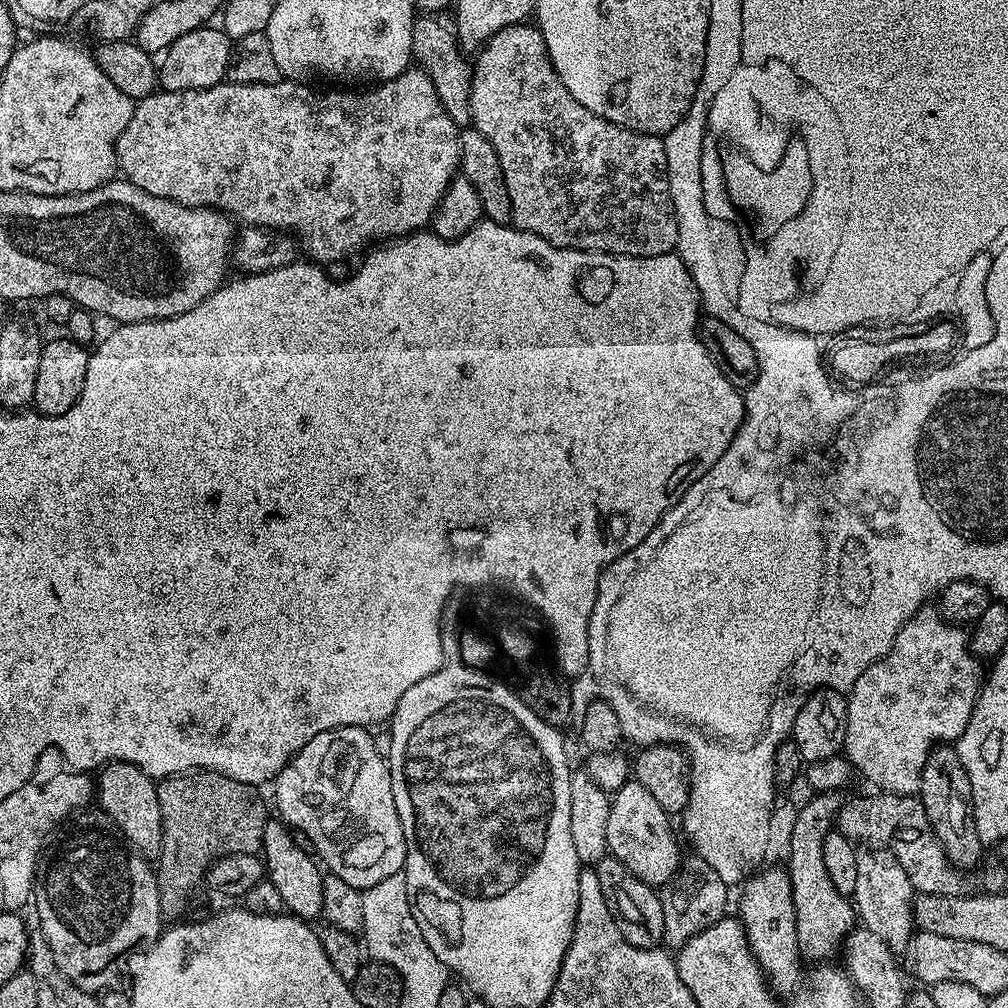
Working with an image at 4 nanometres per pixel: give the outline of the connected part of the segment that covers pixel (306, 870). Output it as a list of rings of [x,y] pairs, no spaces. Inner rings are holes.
[[[269,819],[264,826],[262,859],[266,869],[266,878],[274,886],[274,890],[278,890],[278,894],[282,894],[284,908],[291,915],[305,922],[315,921],[315,916],[319,917],[324,910],[322,882],[325,873],[322,871],[321,865],[314,859],[313,853],[302,850],[294,842],[288,825],[279,819]]]

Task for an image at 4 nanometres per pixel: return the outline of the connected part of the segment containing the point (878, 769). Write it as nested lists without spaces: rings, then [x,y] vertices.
[[[921,607],[918,614],[902,626],[892,649],[860,675],[846,696],[848,725],[843,755],[859,775],[861,772],[870,783],[877,784],[877,789],[895,792],[897,796],[919,793],[926,758],[941,742],[960,739],[982,687],[982,664],[969,648],[969,633],[941,618],[935,607],[928,607]]]

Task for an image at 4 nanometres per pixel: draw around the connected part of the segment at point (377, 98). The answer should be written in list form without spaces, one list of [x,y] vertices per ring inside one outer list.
[[[410,66],[401,76],[395,76],[393,80],[365,87],[368,88],[365,92],[315,92],[304,84],[295,84],[296,82],[292,78],[282,78],[273,84],[221,82],[198,90],[153,92],[131,109],[130,122],[116,143],[119,171],[134,186],[158,198],[170,198],[191,208],[219,208],[221,212],[231,214],[237,221],[244,220],[240,222],[245,225],[291,234],[298,241],[299,247],[303,251],[305,248],[312,255],[309,257],[316,262],[340,260],[351,252],[363,253],[377,242],[395,240],[427,229],[432,223],[436,208],[440,205],[440,199],[446,194],[448,183],[457,175],[460,167],[458,125],[442,106],[434,82],[428,77],[428,73],[419,66]]]

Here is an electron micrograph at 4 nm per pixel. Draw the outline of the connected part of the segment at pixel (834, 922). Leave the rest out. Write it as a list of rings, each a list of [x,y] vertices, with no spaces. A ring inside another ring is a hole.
[[[822,792],[813,795],[812,800],[806,802],[806,806],[802,806],[795,813],[796,821],[792,824],[792,841],[788,844],[789,856],[786,871],[789,880],[792,881],[792,901],[796,911],[798,946],[800,947],[800,955],[805,961],[824,962],[832,958],[836,952],[836,947],[837,950],[841,947],[842,939],[853,930],[858,920],[853,901],[849,897],[843,896],[834,886],[834,882],[830,882],[830,874],[827,873],[826,860],[823,857],[824,840],[833,831],[834,821],[842,807],[842,800],[840,799],[841,797],[834,792]]]

